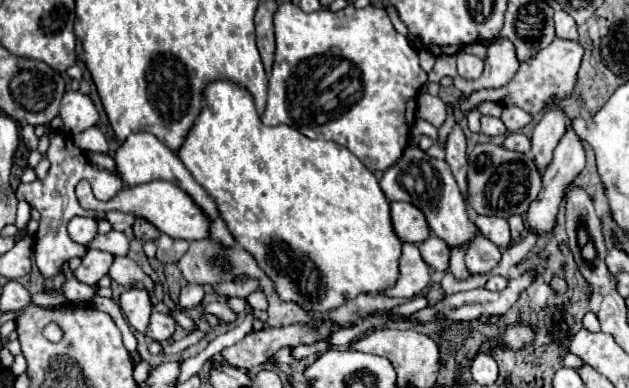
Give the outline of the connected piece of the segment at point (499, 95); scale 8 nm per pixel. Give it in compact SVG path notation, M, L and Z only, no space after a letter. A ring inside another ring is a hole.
M556 37L552 41L552 45L542 49L532 61L522 63L518 73L512 77L512 81L508 85L504 85L500 89L484 89L484 91L476 91L472 95L466 95L460 107L466 109L466 111L472 111L480 101L496 101L496 103L506 105L506 107L516 105L516 107L528 111L530 115L534 115L534 113L538 113L540 109L544 109L548 105L546 101L550 97L560 99L560 97L566 97L566 95L572 93L582 55L584 55L584 49L578 41L566 41L566 39Z

